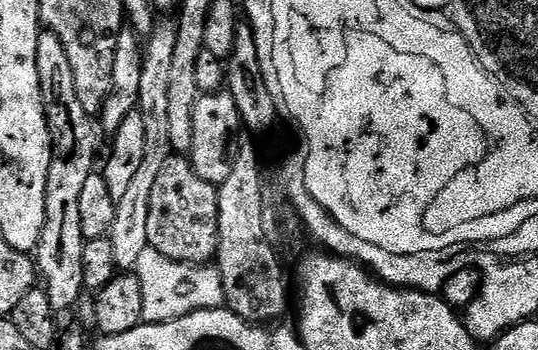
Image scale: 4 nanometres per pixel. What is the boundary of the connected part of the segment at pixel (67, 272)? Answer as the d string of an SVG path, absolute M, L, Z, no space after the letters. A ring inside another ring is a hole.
M49 30L38 36L38 80L42 84L48 127L52 129L52 163L46 180L46 224L42 228L40 244L34 251L34 261L43 289L50 296L50 304L57 312L64 312L79 300L84 290L82 252L85 238L79 200L86 180L98 166L96 153L100 150L102 127L93 114L82 108L78 88L74 88L74 68L70 68L70 56L66 56L62 40Z

